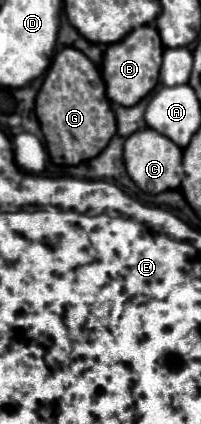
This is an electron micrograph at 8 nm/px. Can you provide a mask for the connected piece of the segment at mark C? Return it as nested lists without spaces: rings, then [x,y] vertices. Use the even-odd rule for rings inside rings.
[[[143,128],[139,132],[133,132],[125,140],[123,160],[125,160],[127,174],[131,176],[131,180],[143,192],[159,194],[159,192],[165,192],[165,190],[177,190],[179,184],[181,184],[181,178],[183,178],[183,150],[173,140],[169,140],[167,136],[159,134],[153,128]]]

